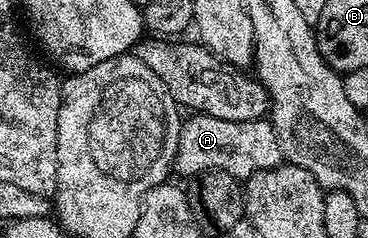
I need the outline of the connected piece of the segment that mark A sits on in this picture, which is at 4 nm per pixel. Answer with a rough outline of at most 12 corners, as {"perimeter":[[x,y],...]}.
{"perimeter":[[192,114],[181,123],[175,171],[237,178],[278,167],[267,119]]}

